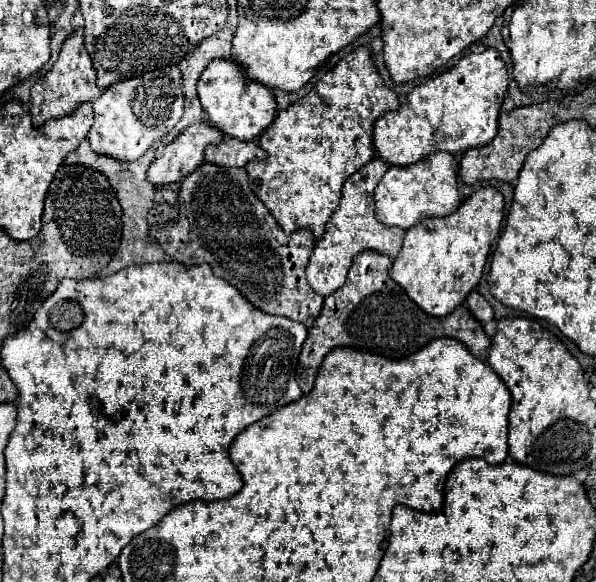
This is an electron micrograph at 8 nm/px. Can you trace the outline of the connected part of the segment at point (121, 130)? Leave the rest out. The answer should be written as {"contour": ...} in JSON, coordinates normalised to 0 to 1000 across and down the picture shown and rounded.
{"contour":[[[272,115],[268,122],[232,129],[228,136],[208,136],[208,143],[181,149],[181,156],[154,174],[154,184],[158,215],[148,229],[154,256],[201,277],[228,277],[289,222],[289,208],[305,204],[309,156],[302,115]]]}

